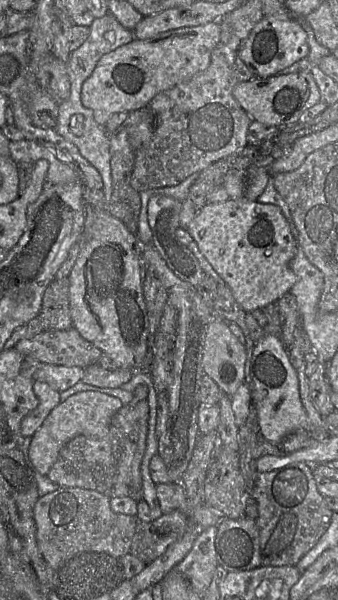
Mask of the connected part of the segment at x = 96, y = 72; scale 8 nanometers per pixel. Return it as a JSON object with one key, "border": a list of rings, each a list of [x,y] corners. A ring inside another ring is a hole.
{"border":[[[218,22],[173,29],[150,39],[132,39],[100,57],[81,87],[81,103],[92,112],[100,126],[114,113],[146,107],[158,93],[205,70],[209,66],[211,52],[219,42]]]}

